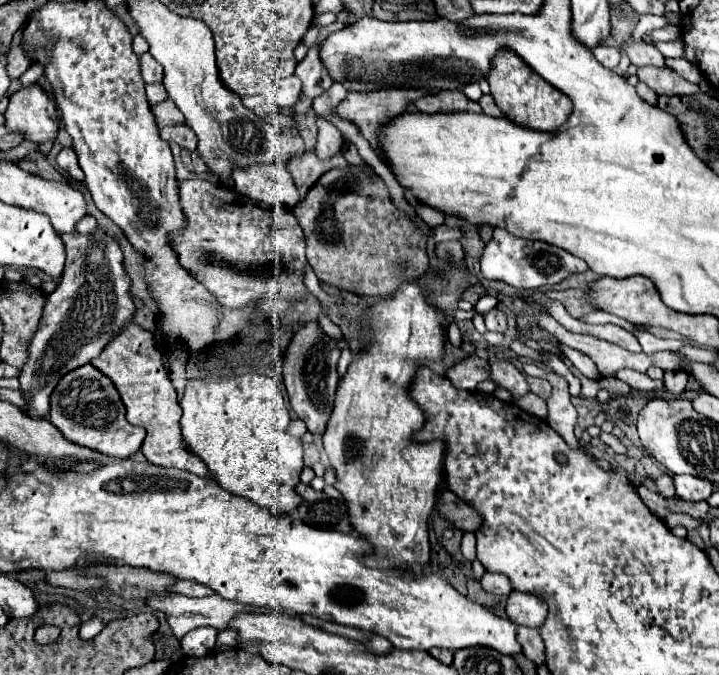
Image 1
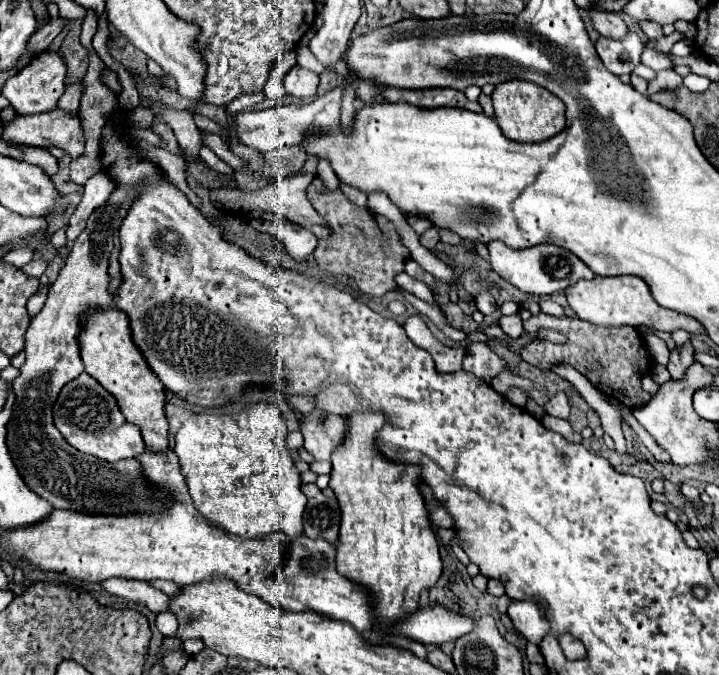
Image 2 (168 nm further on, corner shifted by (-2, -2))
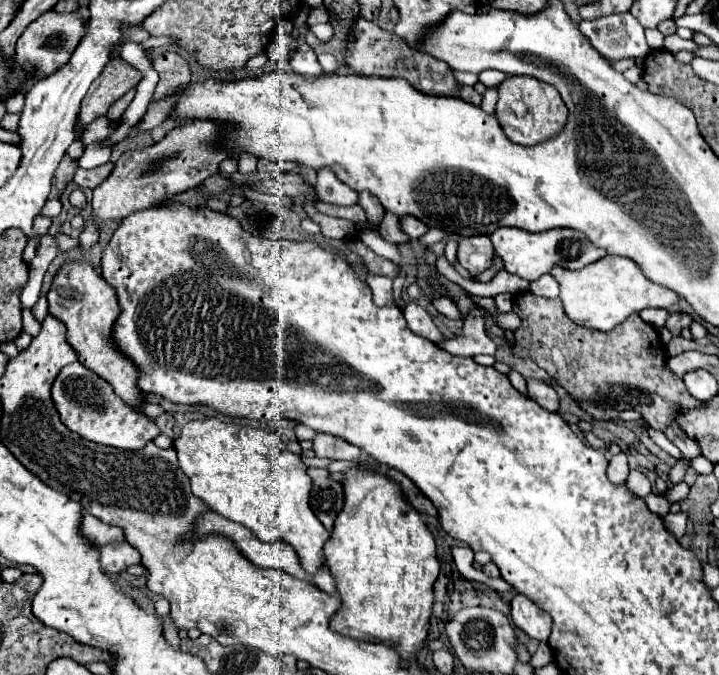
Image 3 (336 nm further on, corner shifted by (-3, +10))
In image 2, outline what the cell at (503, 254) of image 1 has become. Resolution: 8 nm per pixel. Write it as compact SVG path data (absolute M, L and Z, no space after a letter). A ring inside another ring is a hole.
M490 242L488 250L490 250L492 270L504 280L508 280L512 286L528 294L544 296L544 294L566 290L568 286L576 284L580 278L594 278L594 272L576 254L556 244L538 244L524 250L514 250L508 248L504 242Z

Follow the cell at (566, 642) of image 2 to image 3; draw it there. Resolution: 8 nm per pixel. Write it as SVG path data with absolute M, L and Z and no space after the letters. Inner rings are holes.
M523 594L511 600L511 618L517 628L535 640L547 640L551 634L551 616Z

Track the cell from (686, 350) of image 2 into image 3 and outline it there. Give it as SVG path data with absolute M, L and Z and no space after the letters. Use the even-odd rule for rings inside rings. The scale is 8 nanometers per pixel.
M677 312L677 314L671 314L669 320L667 320L667 328L671 332L673 338L679 338L681 336L681 330L691 326L691 316L689 314L683 314L683 312Z

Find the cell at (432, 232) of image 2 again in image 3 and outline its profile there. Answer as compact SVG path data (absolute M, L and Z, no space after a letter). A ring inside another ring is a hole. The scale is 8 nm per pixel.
M405 216L403 218L403 230L411 236L411 238L421 238L429 226L427 224L421 224L421 220L417 220L415 216Z

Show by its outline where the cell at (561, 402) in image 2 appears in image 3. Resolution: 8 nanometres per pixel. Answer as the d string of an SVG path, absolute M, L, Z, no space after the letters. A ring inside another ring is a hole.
M527 380L527 390L529 390L529 398L533 398L541 408L549 412L559 410L559 394L549 384L539 380Z

